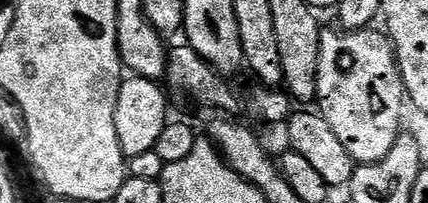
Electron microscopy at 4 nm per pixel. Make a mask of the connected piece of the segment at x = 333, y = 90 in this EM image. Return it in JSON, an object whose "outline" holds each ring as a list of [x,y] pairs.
{"outline":[[[376,27],[354,28],[326,31],[321,38],[319,50],[319,82],[317,83],[317,100],[320,115],[335,130],[335,135],[347,146],[357,164],[374,164],[387,158],[387,150],[395,146],[397,137],[402,135],[401,103],[407,100],[405,83],[401,80],[401,67],[397,64],[397,54],[392,40],[384,31],[376,32]]]}

